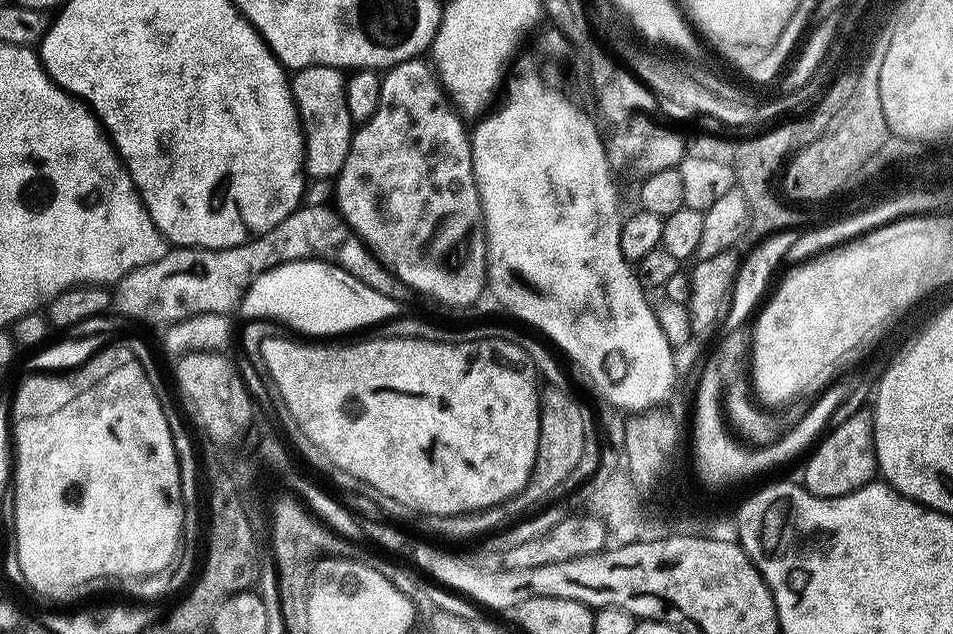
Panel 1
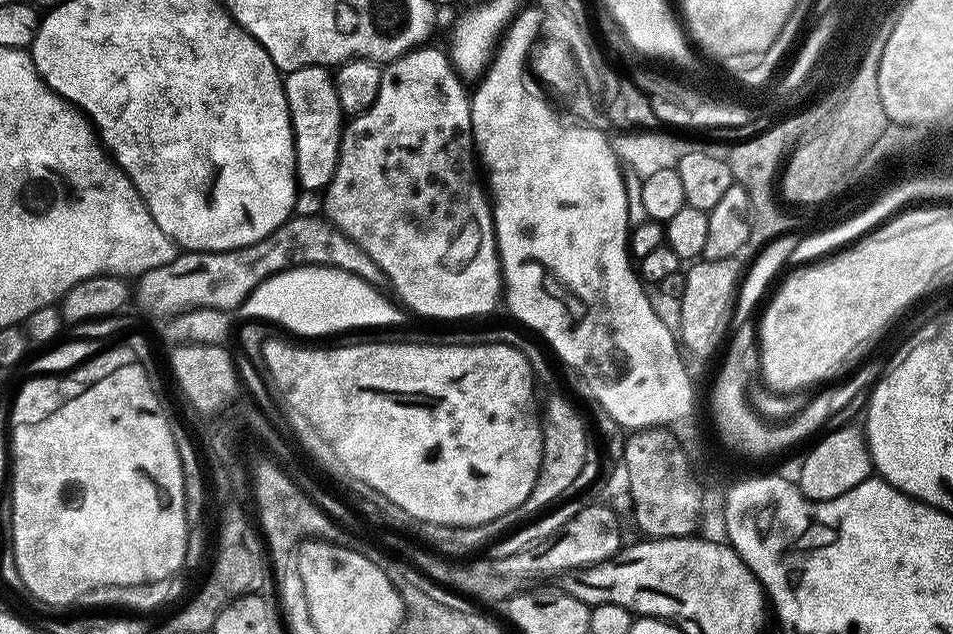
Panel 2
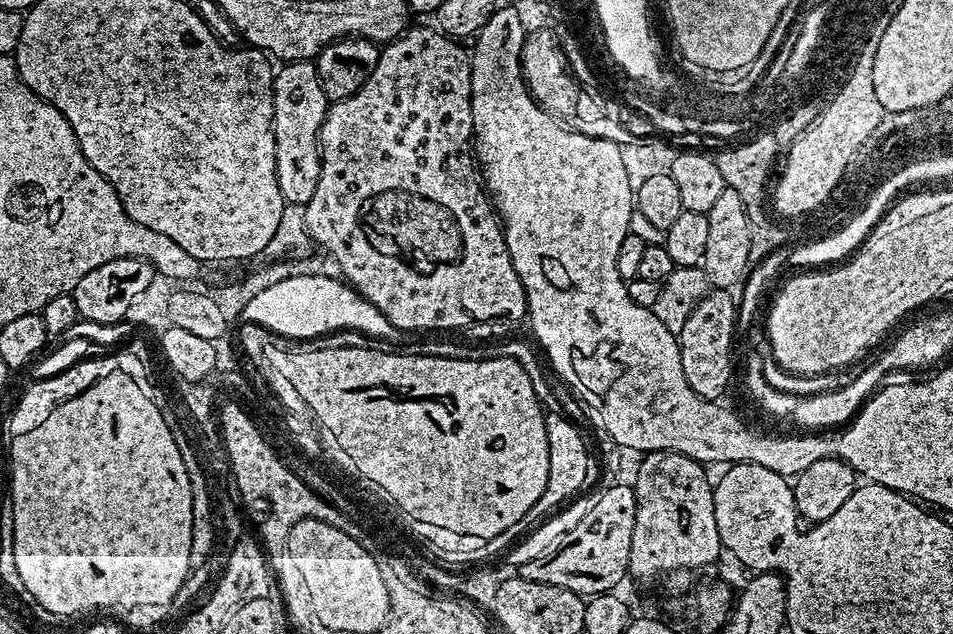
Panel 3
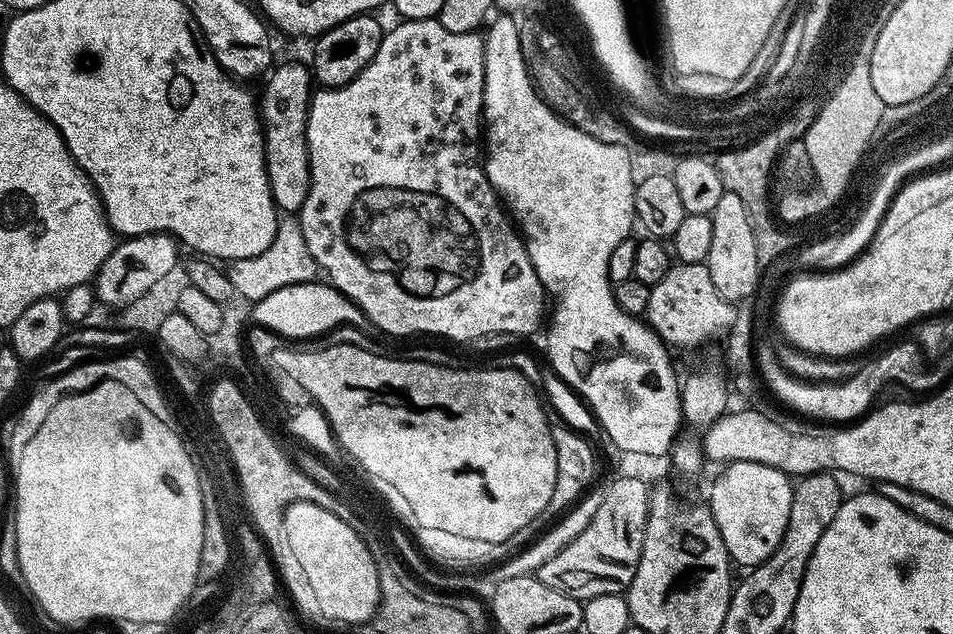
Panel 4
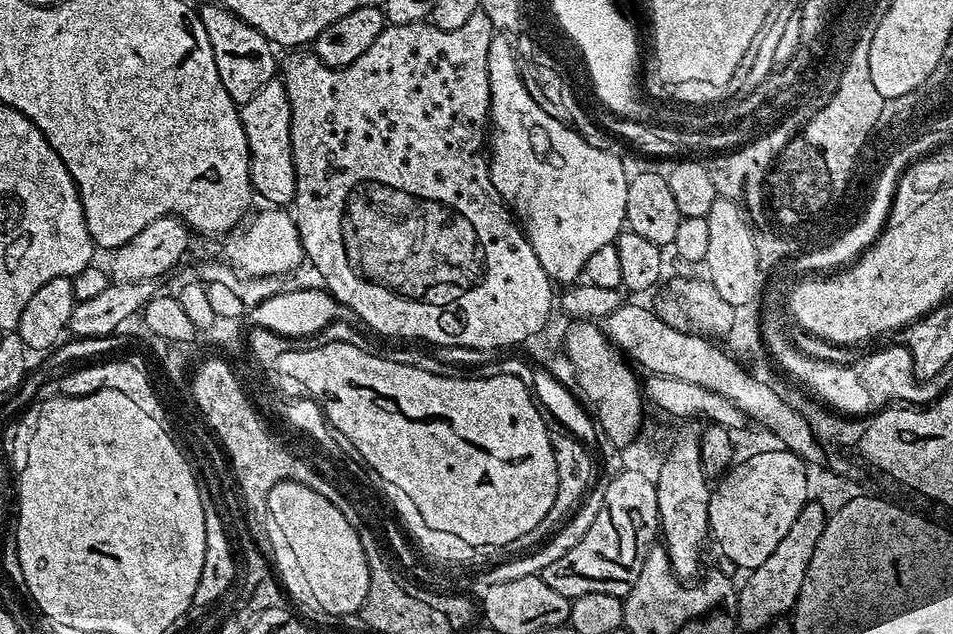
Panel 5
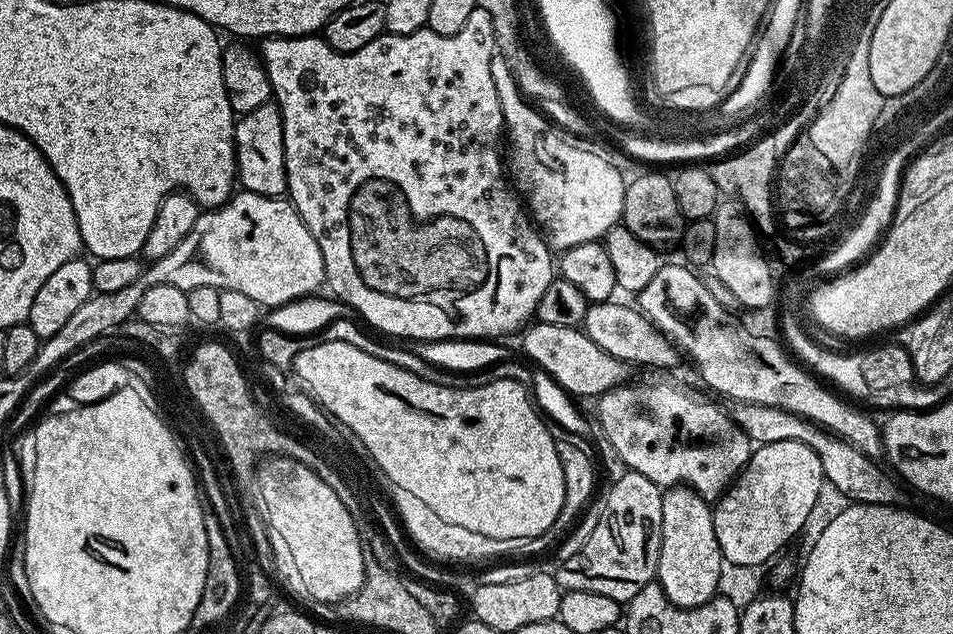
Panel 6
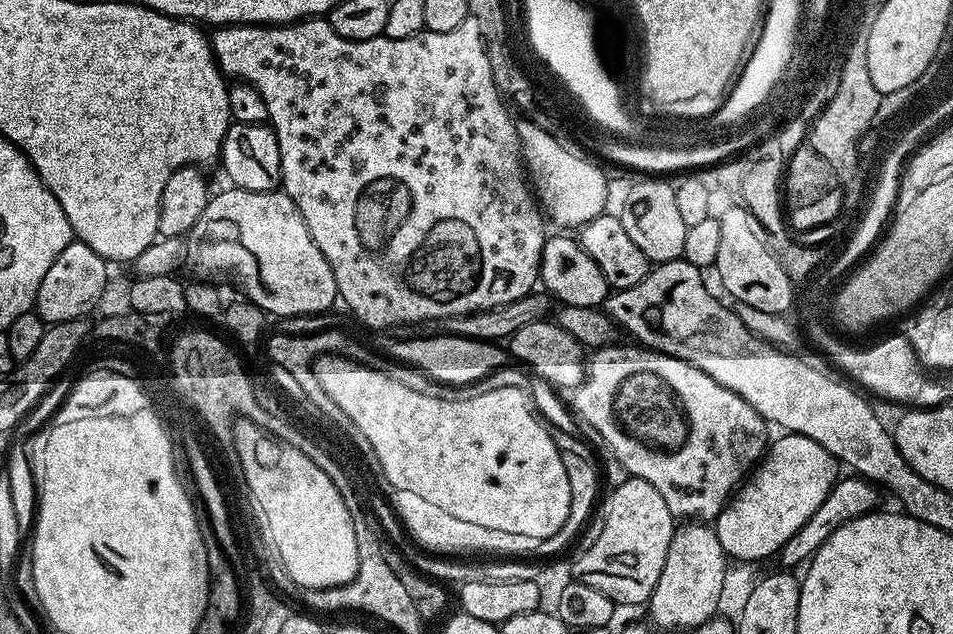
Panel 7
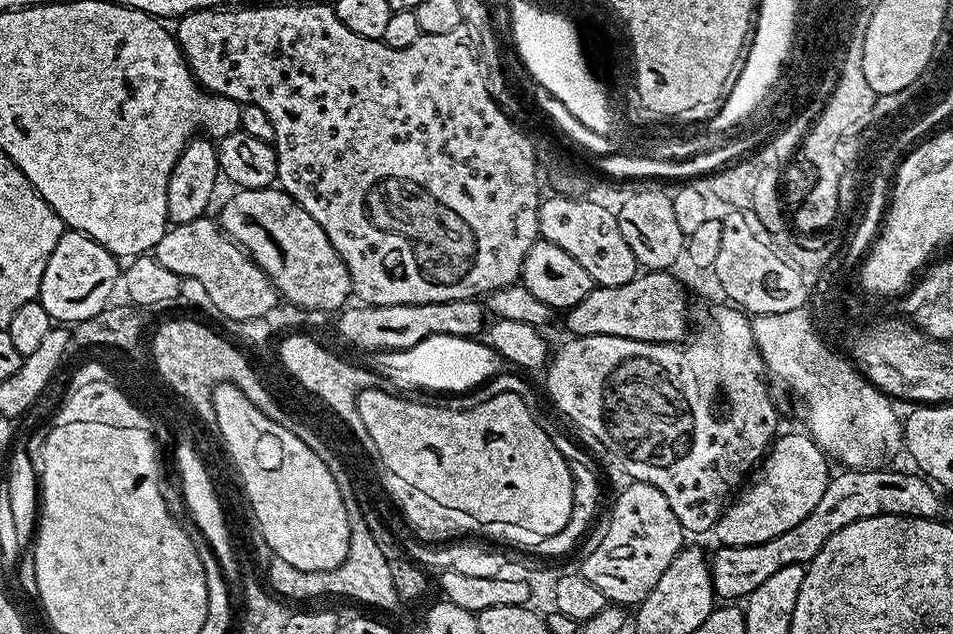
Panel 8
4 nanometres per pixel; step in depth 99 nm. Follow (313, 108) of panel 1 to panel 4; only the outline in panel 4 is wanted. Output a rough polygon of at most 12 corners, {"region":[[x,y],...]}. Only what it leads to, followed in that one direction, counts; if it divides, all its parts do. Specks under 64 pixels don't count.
{"region":[[277,63],[258,111],[277,209],[308,193],[309,65]]}

